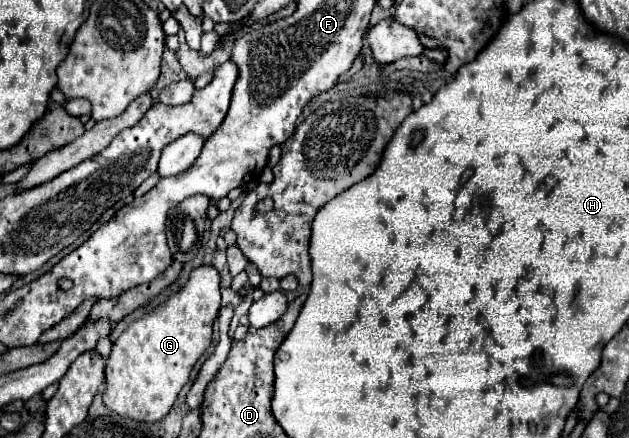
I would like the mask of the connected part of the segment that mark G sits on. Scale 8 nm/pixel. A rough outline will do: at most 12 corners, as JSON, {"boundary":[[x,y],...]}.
{"boundary":[[220,275],[186,285],[126,327],[104,403],[158,421],[212,341]]}

